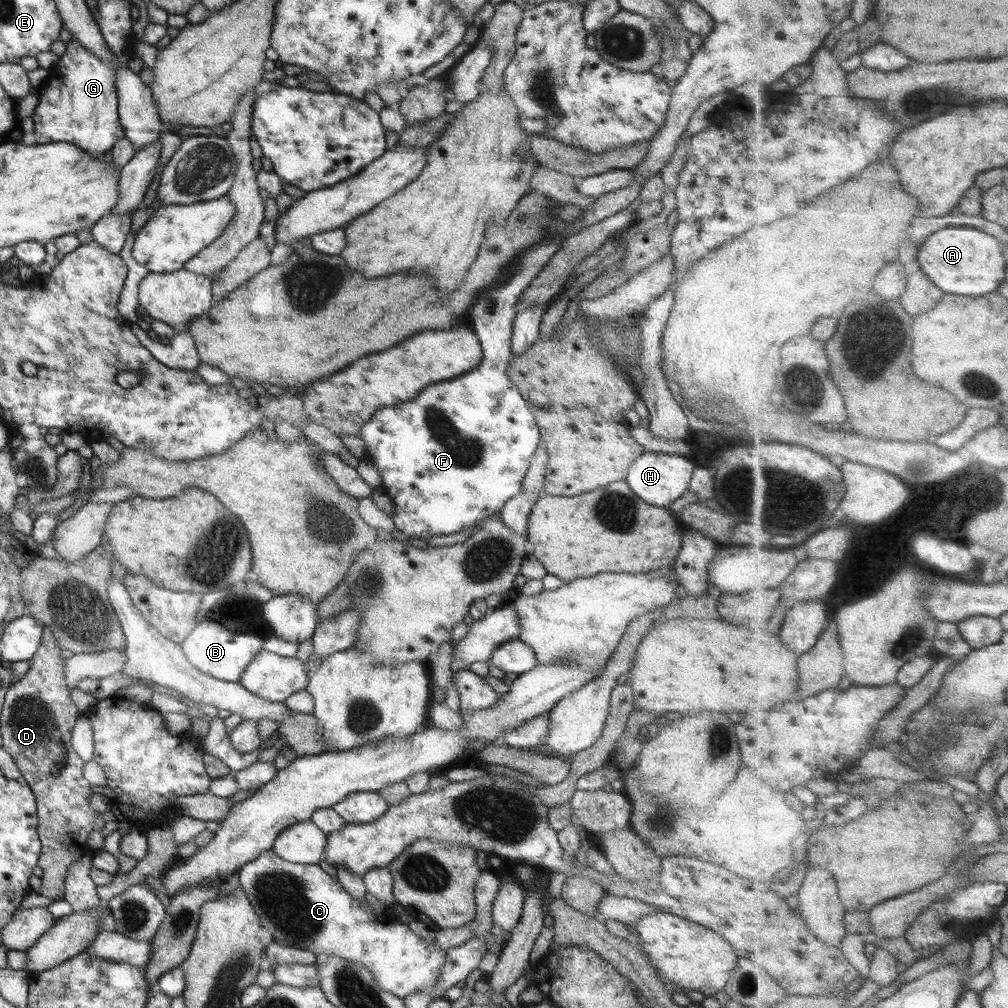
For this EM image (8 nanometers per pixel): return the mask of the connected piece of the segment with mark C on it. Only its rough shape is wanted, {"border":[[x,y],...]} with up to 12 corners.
{"border":[[319,864],[239,867],[276,943],[364,965],[404,1000],[446,951]]}

